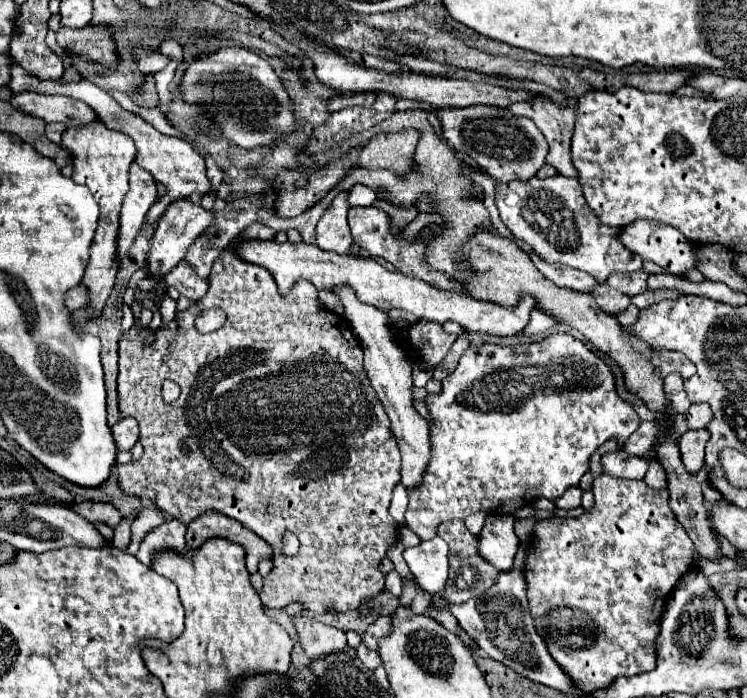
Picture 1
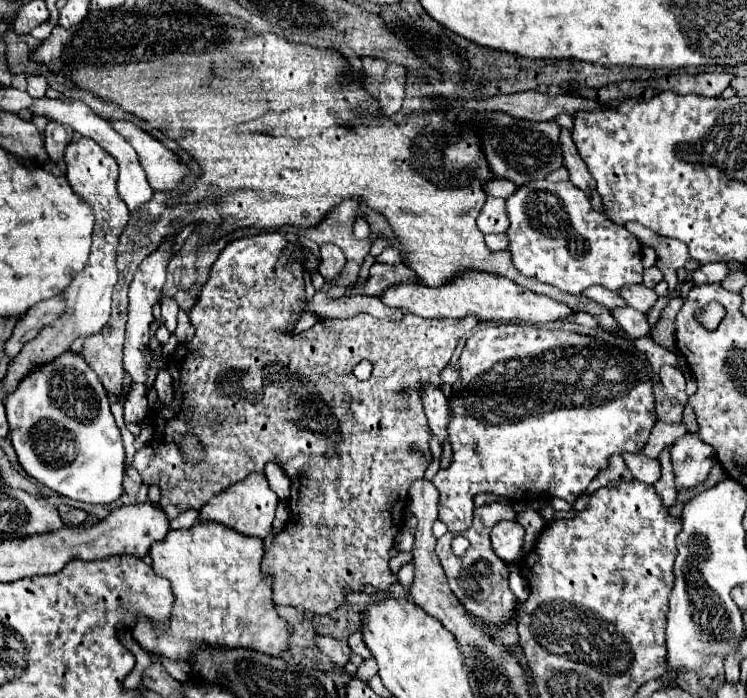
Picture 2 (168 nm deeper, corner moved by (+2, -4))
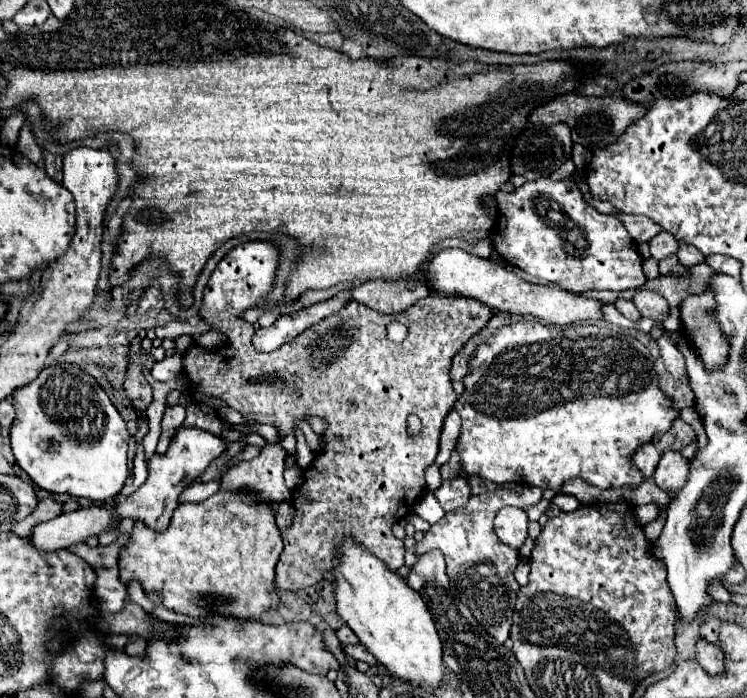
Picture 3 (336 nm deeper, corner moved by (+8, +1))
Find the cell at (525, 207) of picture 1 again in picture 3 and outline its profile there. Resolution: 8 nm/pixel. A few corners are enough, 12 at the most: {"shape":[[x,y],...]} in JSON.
{"shape":[[576,184],[496,192],[494,250],[568,292],[636,290],[624,224]]}

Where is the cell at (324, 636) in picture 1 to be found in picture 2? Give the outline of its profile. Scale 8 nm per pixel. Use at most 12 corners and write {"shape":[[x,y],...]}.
{"shape":[[316,637],[316,645],[336,665],[350,661],[346,641]]}

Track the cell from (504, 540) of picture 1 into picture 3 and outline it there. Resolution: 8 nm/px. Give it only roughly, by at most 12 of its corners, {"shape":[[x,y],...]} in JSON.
{"shape":[[502,508],[494,518],[500,542],[520,548],[528,518],[522,508]]}

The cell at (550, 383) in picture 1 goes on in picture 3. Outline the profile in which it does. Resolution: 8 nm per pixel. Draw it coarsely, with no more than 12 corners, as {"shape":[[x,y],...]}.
{"shape":[[512,322],[456,402],[462,472],[562,492],[644,478],[678,412],[632,330]]}

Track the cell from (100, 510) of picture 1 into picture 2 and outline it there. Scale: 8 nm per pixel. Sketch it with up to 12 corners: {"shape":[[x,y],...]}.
{"shape":[[58,505],[60,517],[66,523],[82,525],[86,511],[70,505]]}

